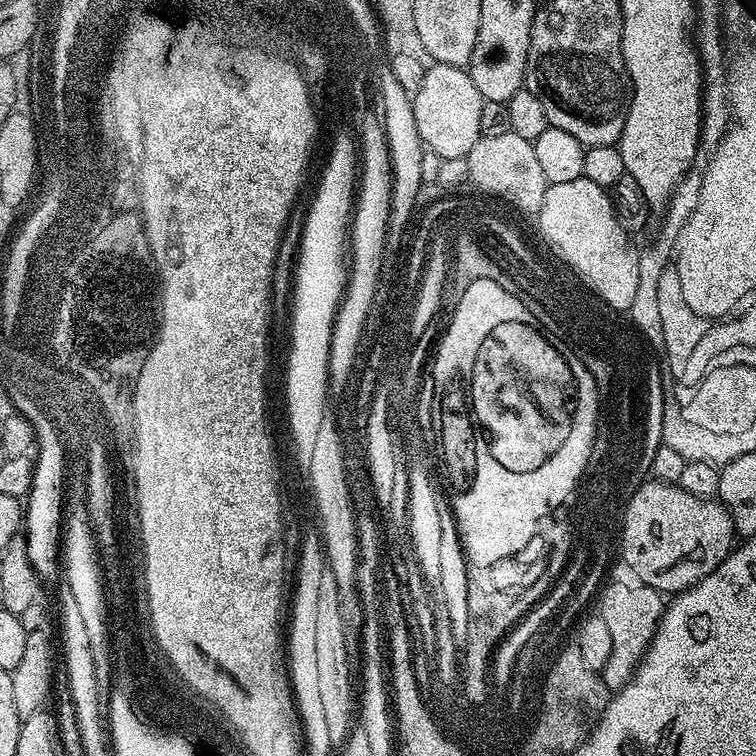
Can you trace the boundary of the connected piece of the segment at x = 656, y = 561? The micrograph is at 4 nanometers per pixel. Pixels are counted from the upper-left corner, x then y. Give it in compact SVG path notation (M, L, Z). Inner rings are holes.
M649 479L628 510L624 552L643 576L641 584L649 584L661 594L675 594L709 576L732 551L732 539L737 536L730 514L719 499L703 500L682 490L679 484Z

